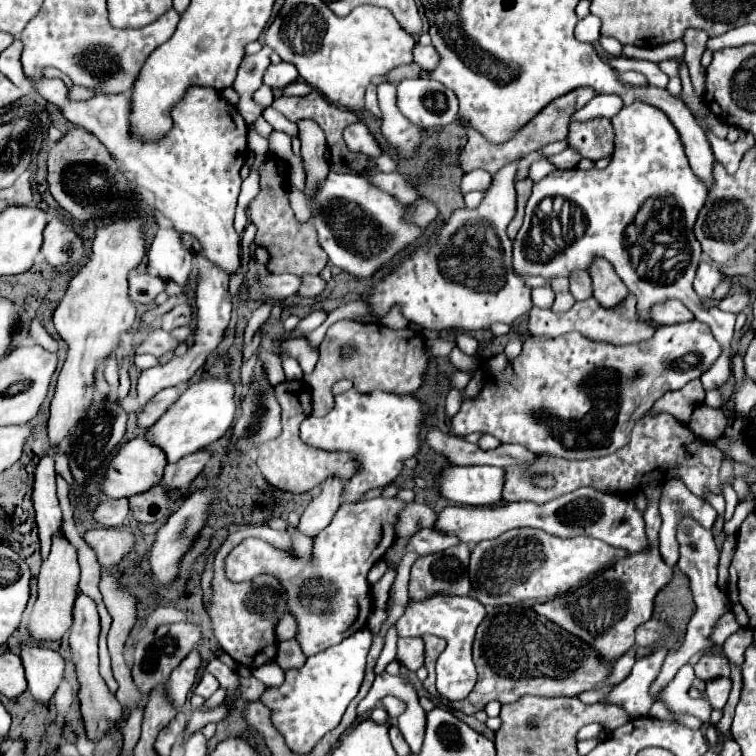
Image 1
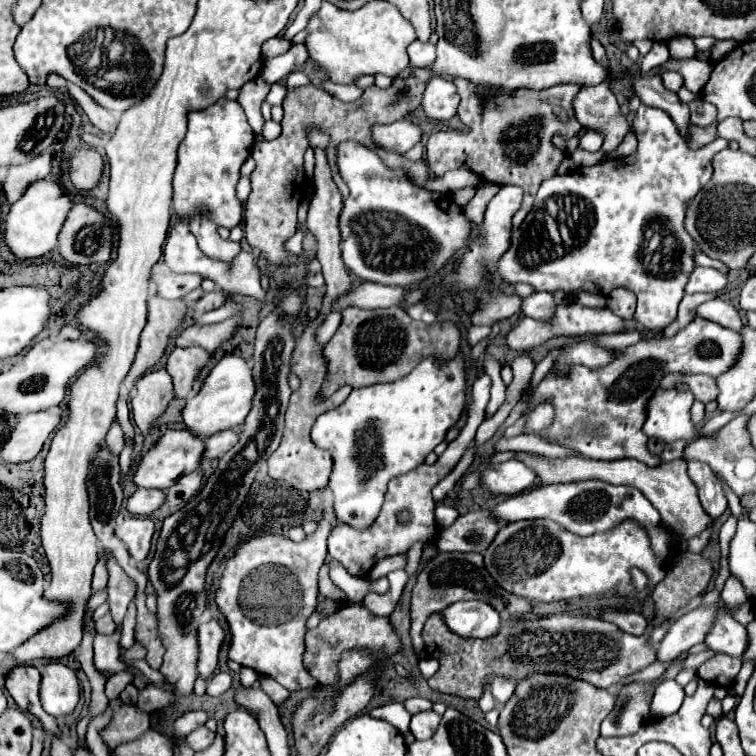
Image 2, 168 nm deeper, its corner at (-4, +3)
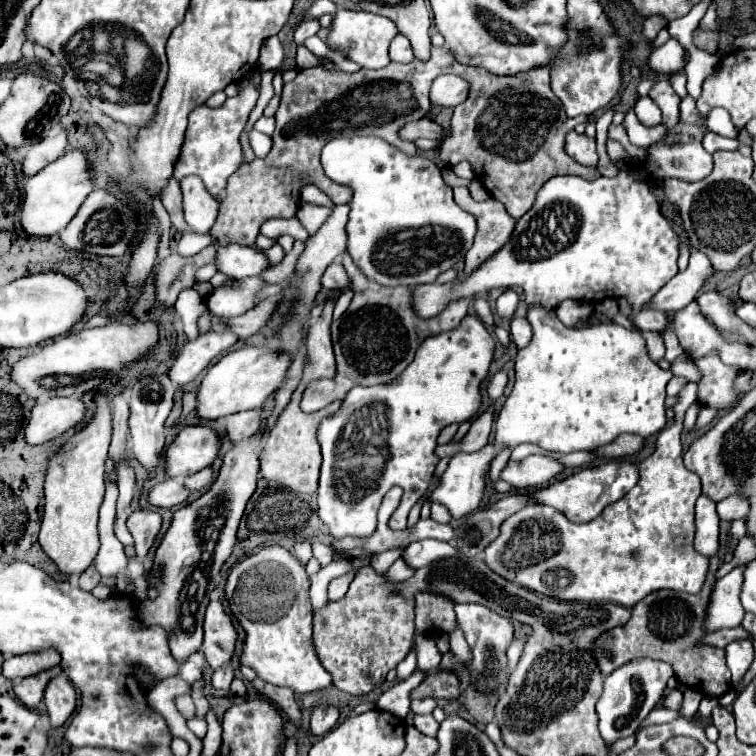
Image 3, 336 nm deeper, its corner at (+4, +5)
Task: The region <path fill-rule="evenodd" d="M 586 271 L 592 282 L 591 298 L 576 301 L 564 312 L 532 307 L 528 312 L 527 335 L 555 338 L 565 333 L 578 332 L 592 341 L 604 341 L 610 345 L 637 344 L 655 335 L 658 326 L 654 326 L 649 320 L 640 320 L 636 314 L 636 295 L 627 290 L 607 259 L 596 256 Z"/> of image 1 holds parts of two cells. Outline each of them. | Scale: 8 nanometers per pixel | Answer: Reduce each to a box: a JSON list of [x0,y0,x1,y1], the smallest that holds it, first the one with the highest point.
[[586,256,630,307],[527,293,658,345]]

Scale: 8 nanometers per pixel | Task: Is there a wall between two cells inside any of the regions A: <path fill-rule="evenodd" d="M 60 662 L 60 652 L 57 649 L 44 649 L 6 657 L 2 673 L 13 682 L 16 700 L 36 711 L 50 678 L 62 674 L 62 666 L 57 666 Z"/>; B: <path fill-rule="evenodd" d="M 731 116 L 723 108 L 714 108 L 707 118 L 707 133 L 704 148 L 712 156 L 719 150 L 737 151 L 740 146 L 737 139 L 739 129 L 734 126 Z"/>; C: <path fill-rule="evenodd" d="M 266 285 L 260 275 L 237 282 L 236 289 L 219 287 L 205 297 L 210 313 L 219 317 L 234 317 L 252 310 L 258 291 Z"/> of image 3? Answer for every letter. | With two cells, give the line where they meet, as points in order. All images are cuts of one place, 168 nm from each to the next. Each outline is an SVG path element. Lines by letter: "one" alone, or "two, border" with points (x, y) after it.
A: two, border (56, 666), (22, 677), (13, 683)
B: two, border (708, 131), (722, 135), (736, 139)
C: one

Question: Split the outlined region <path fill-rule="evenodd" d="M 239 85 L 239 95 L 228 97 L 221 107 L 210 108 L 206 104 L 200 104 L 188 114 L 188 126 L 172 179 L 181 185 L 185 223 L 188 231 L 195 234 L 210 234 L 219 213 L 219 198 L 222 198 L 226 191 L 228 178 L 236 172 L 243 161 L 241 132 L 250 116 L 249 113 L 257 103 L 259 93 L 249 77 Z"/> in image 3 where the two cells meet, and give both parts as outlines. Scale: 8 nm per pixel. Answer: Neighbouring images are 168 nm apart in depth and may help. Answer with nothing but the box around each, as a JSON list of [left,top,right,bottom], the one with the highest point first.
[[172,77,259,199],[180,176,220,234]]

